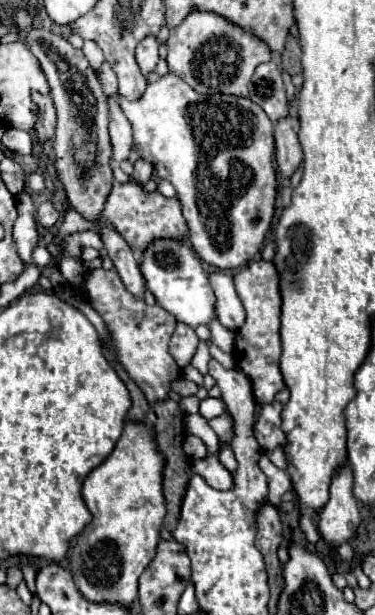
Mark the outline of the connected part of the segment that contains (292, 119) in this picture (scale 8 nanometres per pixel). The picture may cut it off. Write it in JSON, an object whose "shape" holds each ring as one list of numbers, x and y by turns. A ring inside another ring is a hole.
{"shape":[[288,115,276,123,276,161,282,177,292,177,292,173,302,163,302,147,298,141,298,117]]}

